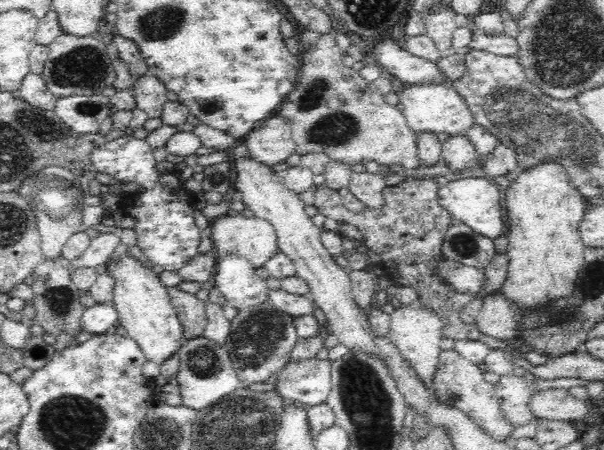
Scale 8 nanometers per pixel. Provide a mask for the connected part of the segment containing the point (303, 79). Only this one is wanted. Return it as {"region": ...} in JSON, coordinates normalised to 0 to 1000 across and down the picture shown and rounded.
{"region":[[[545,67],[530,76],[515,102],[502,104],[497,122],[498,147],[488,200],[475,213],[464,238],[460,258],[477,264],[483,280],[483,307],[490,318],[490,342],[538,342],[546,356],[576,367],[626,360],[641,376],[651,364],[664,364],[679,380],[690,373],[692,307],[675,280],[661,238],[646,236],[636,213],[613,200],[609,184],[599,178],[594,158],[568,144],[568,118],[555,96],[558,71]]]}

